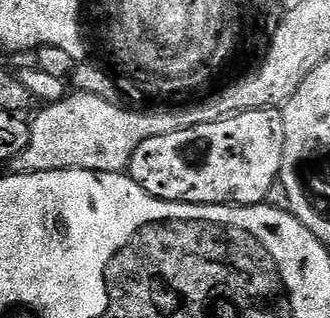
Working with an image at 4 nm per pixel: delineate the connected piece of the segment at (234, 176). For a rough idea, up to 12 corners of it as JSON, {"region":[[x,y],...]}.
{"region":[[276,107],[147,138],[127,175],[178,204],[270,199]]}

